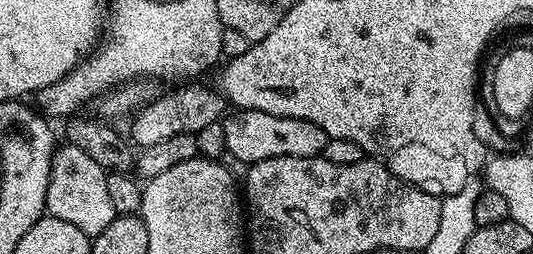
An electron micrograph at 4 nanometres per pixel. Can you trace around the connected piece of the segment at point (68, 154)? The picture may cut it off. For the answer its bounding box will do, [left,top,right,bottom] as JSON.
[47,143,116,237]

